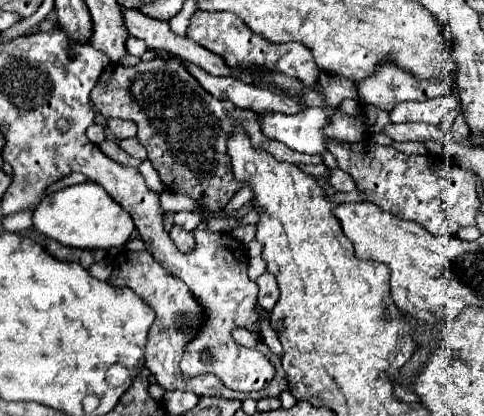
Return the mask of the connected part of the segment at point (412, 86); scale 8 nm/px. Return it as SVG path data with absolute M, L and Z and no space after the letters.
M384 62L378 66L374 76L358 82L356 86L358 86L360 102L390 112L398 102L406 102L406 100L422 102L422 100L444 96L450 92L452 84L454 84L452 78L418 82L414 80L414 76L402 72L398 66Z

